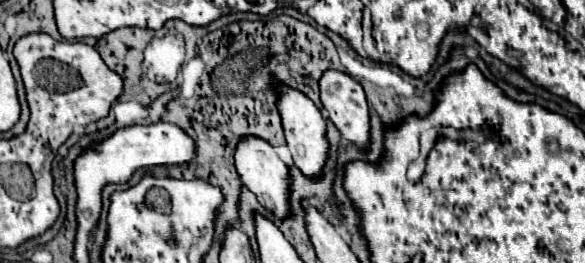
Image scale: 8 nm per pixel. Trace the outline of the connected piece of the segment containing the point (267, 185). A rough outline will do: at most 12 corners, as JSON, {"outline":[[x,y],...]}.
{"outline":[[246,135],[234,163],[268,211],[288,215],[288,167],[268,141]]}

